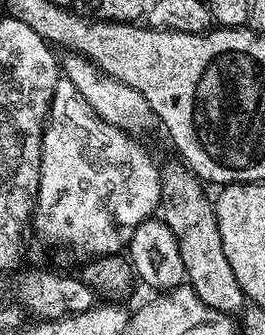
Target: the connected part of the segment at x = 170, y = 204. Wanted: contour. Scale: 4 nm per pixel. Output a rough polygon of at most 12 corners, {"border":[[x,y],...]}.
{"border":[[187,165],[160,174],[158,213],[210,309],[246,305],[213,198]]}

